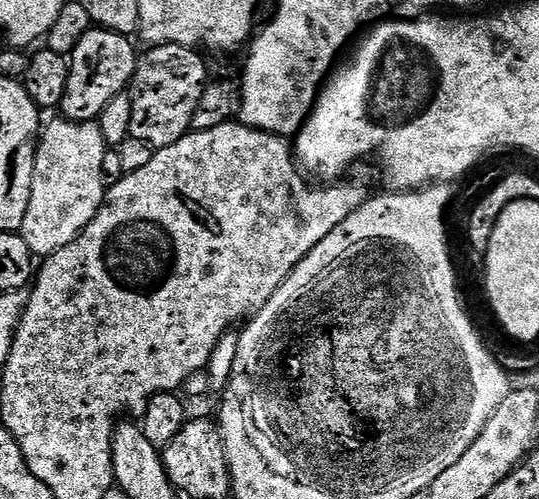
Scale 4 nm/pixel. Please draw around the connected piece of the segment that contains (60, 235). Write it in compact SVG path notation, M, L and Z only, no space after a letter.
M59 119L52 120L49 124L47 121L36 145L36 165L30 190L30 206L26 206L26 218L22 218L22 226L18 233L36 258L50 257L58 250L62 250L62 246L70 246L70 242L77 240L84 227L96 217L96 211L104 205L106 195L104 159L110 147L103 138L99 123Z

